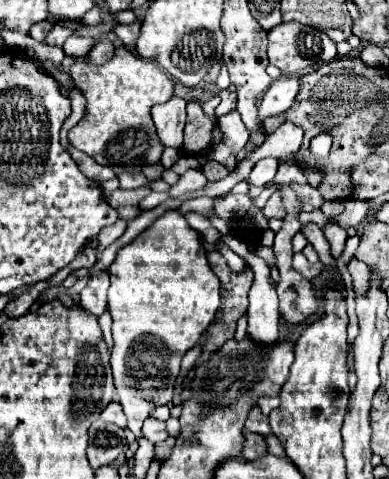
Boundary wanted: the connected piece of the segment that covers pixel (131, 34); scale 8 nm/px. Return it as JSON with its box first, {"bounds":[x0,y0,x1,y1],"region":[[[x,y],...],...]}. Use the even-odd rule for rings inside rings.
{"bounds":[114,19,142,53],"region":[[[136,19],[136,23],[132,23],[132,25],[116,25],[114,27],[114,33],[118,35],[118,39],[132,53],[136,53],[136,41],[138,41],[138,35],[140,35],[140,27],[142,27],[142,21],[140,19]]]}

